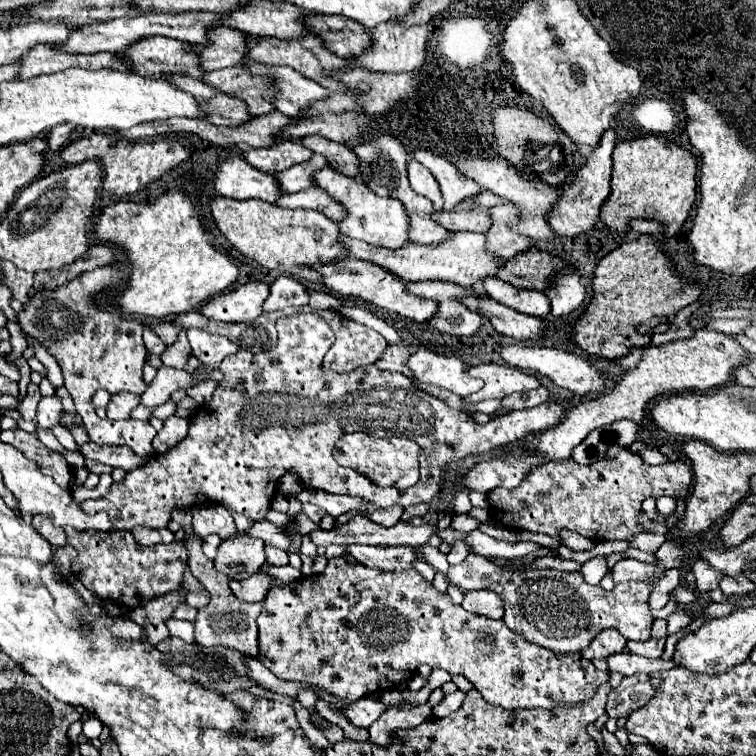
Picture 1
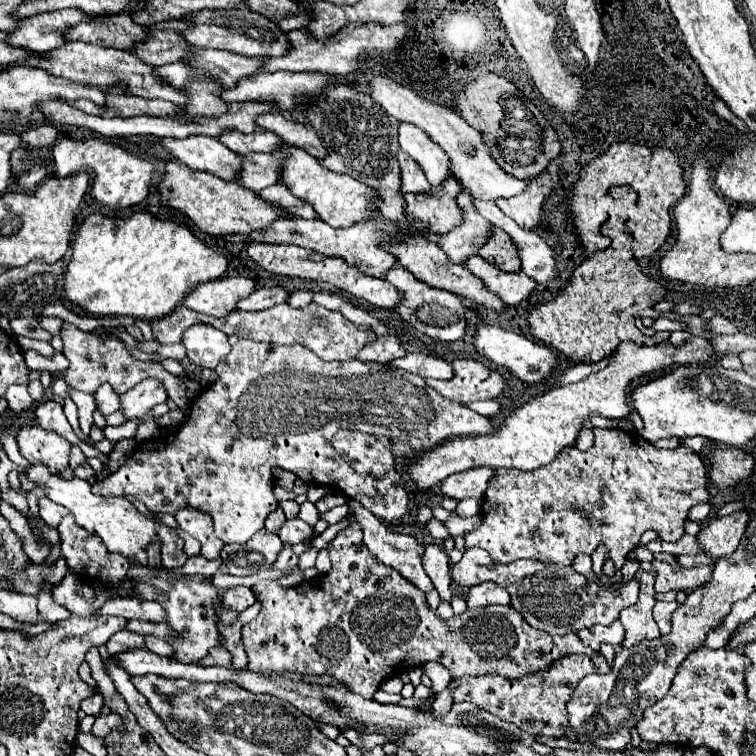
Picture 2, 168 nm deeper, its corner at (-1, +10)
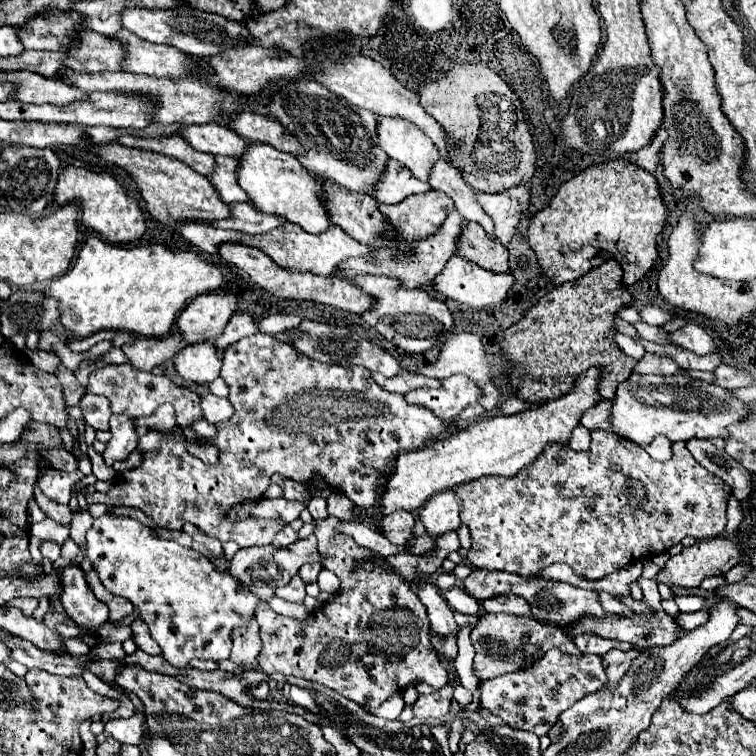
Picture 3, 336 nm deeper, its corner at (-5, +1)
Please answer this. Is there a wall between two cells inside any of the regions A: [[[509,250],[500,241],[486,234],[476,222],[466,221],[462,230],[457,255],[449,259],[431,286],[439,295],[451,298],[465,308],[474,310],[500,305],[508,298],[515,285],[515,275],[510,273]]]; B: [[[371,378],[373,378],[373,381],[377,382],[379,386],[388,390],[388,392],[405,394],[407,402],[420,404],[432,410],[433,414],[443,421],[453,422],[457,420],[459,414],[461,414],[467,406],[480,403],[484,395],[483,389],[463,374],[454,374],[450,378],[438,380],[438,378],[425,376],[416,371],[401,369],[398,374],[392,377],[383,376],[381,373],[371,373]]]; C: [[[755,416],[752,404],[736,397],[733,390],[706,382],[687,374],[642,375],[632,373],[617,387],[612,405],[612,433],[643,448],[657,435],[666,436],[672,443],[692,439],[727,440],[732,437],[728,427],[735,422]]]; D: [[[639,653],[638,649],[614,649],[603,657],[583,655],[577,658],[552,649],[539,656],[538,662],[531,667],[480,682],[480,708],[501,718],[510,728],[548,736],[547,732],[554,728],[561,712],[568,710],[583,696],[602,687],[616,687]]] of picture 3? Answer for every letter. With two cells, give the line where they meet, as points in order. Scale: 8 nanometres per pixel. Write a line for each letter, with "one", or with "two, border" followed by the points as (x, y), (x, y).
A: two, border (457, 255), (473, 261), (490, 271), (509, 273)
B: two, border (442, 380), (438, 388), (424, 386), (411, 389), (405, 394)
C: one
D: two, border (602, 657), (604, 671), (607, 675), (604, 686)

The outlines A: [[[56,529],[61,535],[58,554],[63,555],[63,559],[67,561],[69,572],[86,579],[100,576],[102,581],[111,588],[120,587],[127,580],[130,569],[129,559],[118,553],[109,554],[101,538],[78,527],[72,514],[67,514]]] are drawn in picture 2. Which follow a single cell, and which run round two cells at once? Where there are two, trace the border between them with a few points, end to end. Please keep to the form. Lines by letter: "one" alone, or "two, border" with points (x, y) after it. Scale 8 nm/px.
A: one

